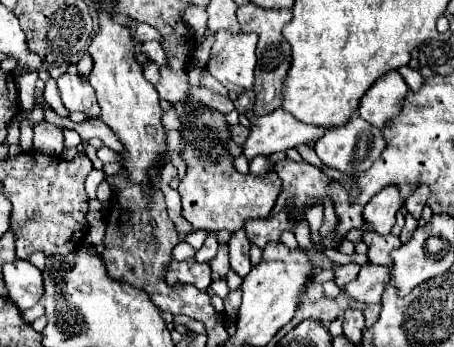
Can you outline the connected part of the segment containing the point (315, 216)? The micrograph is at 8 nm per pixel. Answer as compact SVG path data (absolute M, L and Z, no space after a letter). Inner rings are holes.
M315 205L308 208L305 212L305 219L309 222L311 230L311 240L315 244L320 243L320 235L318 229L321 227L323 222L323 205Z

